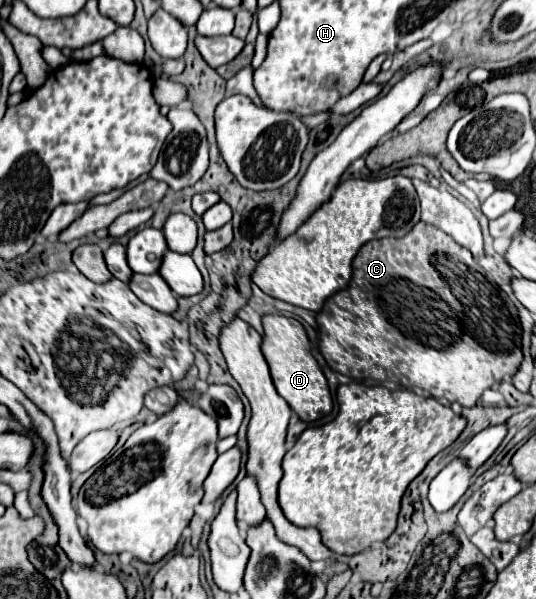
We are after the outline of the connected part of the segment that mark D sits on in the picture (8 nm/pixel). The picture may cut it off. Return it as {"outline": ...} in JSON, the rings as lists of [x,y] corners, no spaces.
{"outline":[[[268,314],[262,318],[264,322],[264,340],[262,352],[270,366],[270,374],[278,394],[288,402],[288,406],[304,420],[314,422],[332,412],[332,396],[328,390],[326,376],[322,374],[316,358],[312,356],[312,346],[304,326],[290,316]]]}

